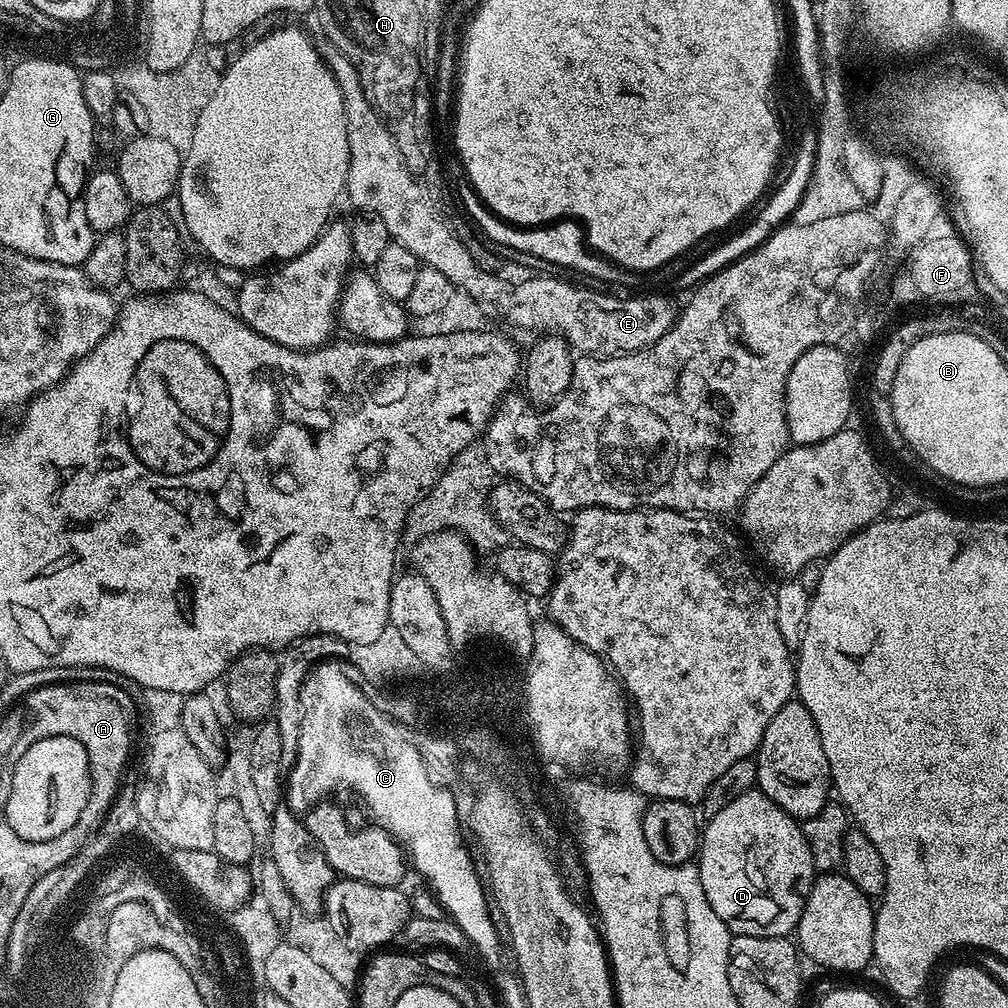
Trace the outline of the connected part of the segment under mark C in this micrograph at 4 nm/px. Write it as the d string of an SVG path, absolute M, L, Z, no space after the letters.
M323 662L316 665L305 679L301 687L302 724L298 731L300 749L296 752L296 765L291 765L290 779L286 784L286 807L289 812L306 814L315 804L327 801L331 792L357 792L364 799L366 807L372 811L377 825L389 832L406 849L410 864L421 872L433 894L440 900L445 913L466 934L469 945L489 964L496 968L500 964L500 932L492 925L492 916L488 913L490 900L486 888L480 885L480 876L464 849L464 840L460 837L461 817L452 820L452 804L457 800L448 800L444 792L436 792L432 784L428 784L428 776L424 776L424 768L420 768L420 760L416 760L416 752L412 748L404 748L404 744L396 744L392 740L392 732L384 732L384 728L376 728L380 736L371 738L364 748L370 752L356 752L360 748L360 736L356 736L356 721L360 717L368 720L372 716L373 701L368 701L360 693L360 688L339 668L336 662Z

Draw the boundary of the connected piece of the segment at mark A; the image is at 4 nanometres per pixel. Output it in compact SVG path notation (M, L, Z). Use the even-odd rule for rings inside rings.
M54 686L54 694L46 694L42 700L42 708L38 712L40 720L36 720L36 732L40 732L43 740L51 736L69 736L82 746L88 755L88 772L92 776L92 792L88 795L86 806L74 822L72 832L77 828L84 828L84 835L80 840L89 840L99 830L104 818L108 815L110 806L122 789L122 781L118 778L118 770L129 767L128 759L132 756L132 742L134 732L126 732L124 718L116 710L114 704L100 702L100 700L80 700L63 692L59 686ZM42 708L52 708L52 716L60 716L60 720L44 720Z

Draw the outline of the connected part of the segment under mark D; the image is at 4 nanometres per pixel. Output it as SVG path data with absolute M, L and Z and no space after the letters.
M753 790L726 802L718 814L707 817L699 837L698 867L706 902L737 936L783 936L795 933L817 871L801 821L782 810L764 792Z

